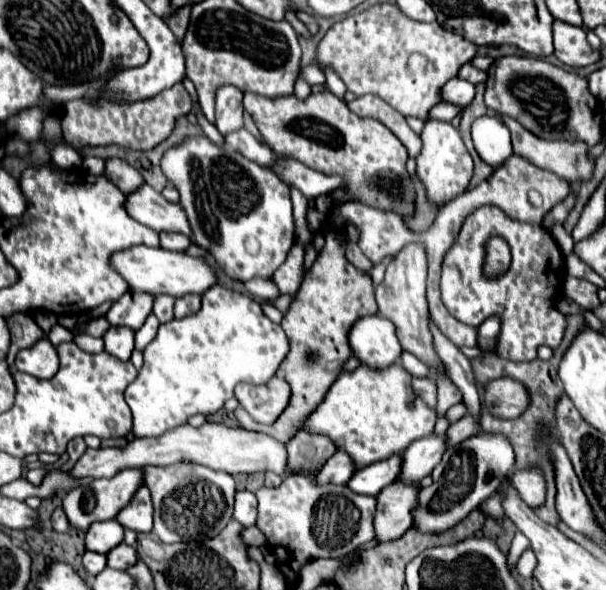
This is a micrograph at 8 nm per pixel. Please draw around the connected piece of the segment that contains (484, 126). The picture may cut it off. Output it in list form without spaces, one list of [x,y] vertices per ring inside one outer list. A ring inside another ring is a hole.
[[[493,113],[475,119],[471,127],[471,135],[479,157],[485,163],[489,163],[493,169],[499,169],[513,155],[509,131],[501,123],[501,119]]]

